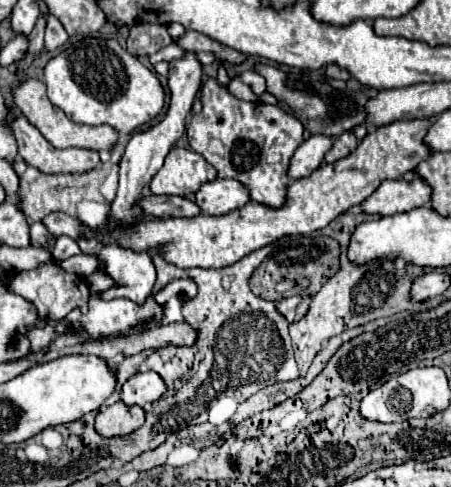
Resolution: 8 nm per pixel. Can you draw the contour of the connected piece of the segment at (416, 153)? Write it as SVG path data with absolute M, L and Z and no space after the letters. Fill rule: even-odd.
M396 121L382 125L376 131L368 133L360 145L344 159L336 163L320 165L310 177L296 179L286 191L286 203L280 209L248 201L244 207L222 215L222 217L158 217L158 219L138 219L136 223L122 223L116 227L104 225L100 231L92 229L78 219L66 213L50 213L42 219L48 233L54 237L68 235L74 241L92 239L102 235L104 239L116 239L116 245L132 249L136 253L158 251L168 263L176 267L228 267L242 259L244 255L260 249L286 235L306 235L316 229L326 227L338 215L346 213L354 205L360 205L364 197L370 197L382 181L400 179L406 171L412 171L420 161L430 157L428 147L424 145L424 135L430 129L432 121Z

